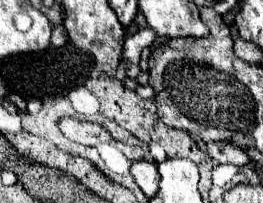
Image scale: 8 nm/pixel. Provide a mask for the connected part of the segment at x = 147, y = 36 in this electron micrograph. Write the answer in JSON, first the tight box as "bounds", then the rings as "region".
{"bounds":[116,28,156,82],"region":[[[144,28],[144,30],[136,32],[134,36],[126,38],[124,50],[122,50],[122,56],[120,56],[120,66],[118,66],[118,70],[116,70],[116,80],[120,80],[120,82],[126,80],[126,70],[128,70],[128,66],[140,62],[140,52],[142,52],[146,46],[152,46],[154,38],[156,38],[156,32],[154,32],[152,28]]]}

